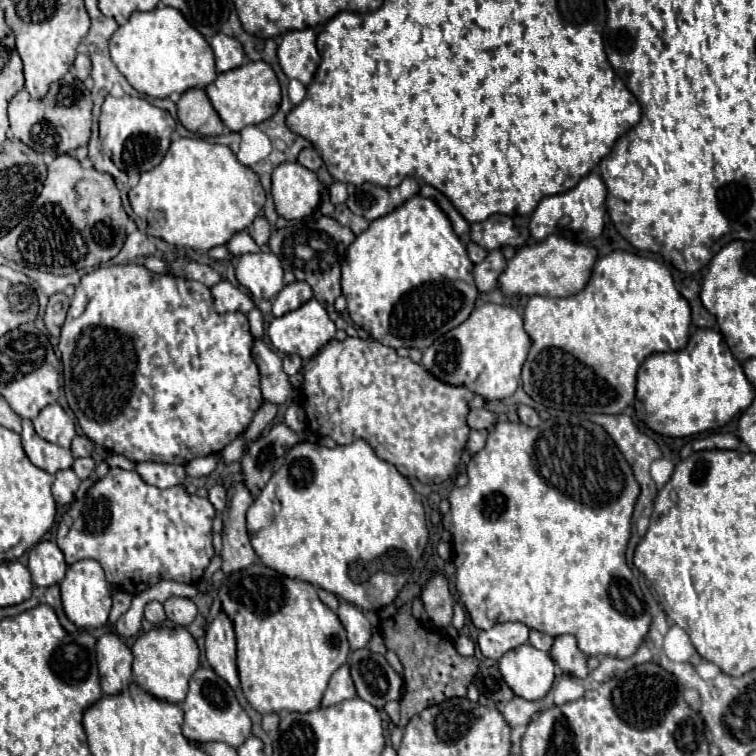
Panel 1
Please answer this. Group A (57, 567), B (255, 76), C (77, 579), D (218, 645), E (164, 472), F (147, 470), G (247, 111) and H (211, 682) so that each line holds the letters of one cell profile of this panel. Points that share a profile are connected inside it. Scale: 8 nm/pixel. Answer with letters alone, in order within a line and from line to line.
A
B G
C
D
E F
H

